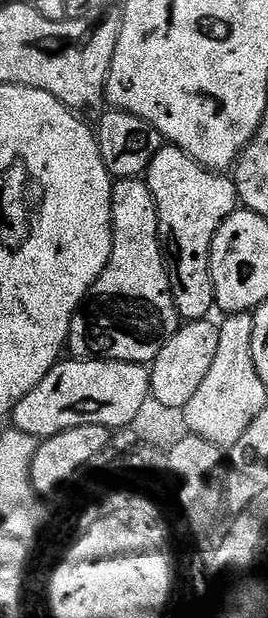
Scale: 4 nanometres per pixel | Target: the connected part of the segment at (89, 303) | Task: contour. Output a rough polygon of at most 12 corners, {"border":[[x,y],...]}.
{"border":[[142,178],[112,188],[112,256],[78,360],[153,363],[180,325]]}

